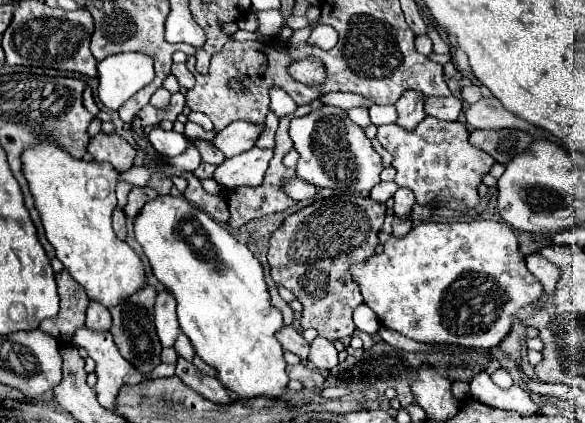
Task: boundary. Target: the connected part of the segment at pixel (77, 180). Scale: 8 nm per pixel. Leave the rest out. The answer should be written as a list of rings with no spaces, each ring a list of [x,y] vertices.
[[[48,141],[30,145],[22,153],[22,173],[28,181],[30,193],[34,197],[34,207],[40,213],[46,237],[56,249],[56,257],[70,271],[70,275],[84,287],[90,299],[100,301],[104,307],[118,305],[122,299],[130,297],[144,283],[144,267],[140,257],[128,243],[120,241],[112,229],[112,211],[116,207],[116,183],[126,181],[136,187],[148,185],[150,177],[160,171],[168,179],[184,173],[192,173],[202,161],[200,151],[190,145],[178,157],[164,157],[156,167],[130,167],[124,173],[112,169],[108,163],[74,159],[58,145]]]

